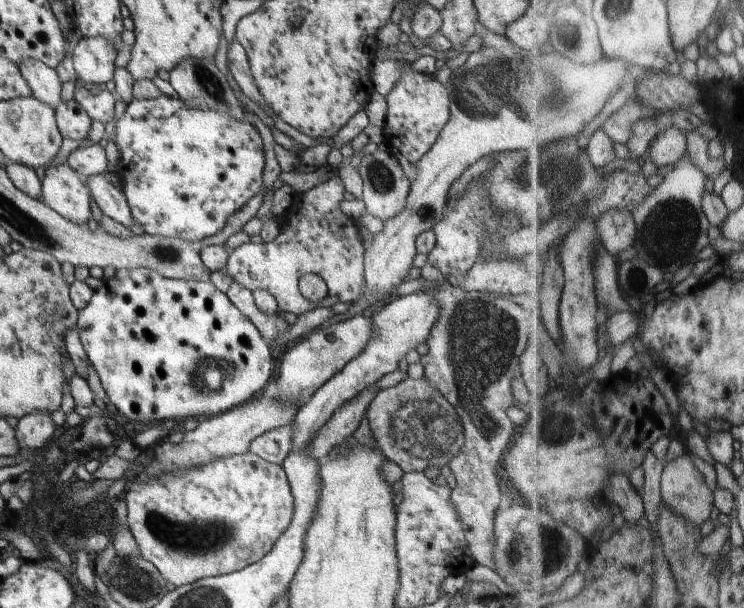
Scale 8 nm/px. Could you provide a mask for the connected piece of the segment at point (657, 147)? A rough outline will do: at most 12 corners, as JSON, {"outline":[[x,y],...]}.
{"outline":[[674,126],[659,135],[652,160],[677,165],[688,156],[688,131]]}

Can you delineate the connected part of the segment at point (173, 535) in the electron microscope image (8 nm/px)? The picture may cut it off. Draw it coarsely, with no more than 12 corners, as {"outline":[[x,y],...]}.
{"outline":[[246,450],[127,482],[124,524],[171,588],[239,571],[294,516]]}

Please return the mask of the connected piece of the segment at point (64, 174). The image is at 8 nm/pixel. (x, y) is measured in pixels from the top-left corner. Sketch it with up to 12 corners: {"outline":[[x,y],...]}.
{"outline":[[67,163],[48,167],[42,200],[74,224],[92,218],[91,192]]}

